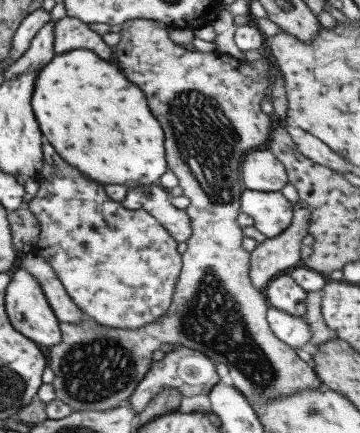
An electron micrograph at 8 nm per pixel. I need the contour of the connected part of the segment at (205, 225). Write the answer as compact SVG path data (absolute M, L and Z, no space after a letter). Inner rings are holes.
M134 19L123 22L119 31L119 43L115 45L115 61L119 65L119 69L123 71L123 75L127 77L127 81L131 81L135 87L139 87L145 95L145 101L151 109L151 115L161 123L161 129L165 133L165 159L167 167L175 175L179 187L183 189L182 195L189 200L189 205L183 211L190 221L191 235L185 241L187 248L185 252L181 253L181 267L177 279L174 284L173 295L171 296L171 303L167 306L167 311L152 324L145 324L135 329L115 329L105 327L104 325L96 324L91 318L89 321L80 321L74 324L59 323L60 340L59 343L52 345L49 348L49 367L54 373L52 379L52 386L55 392L55 397L66 403L74 412L86 410L103 410L117 407L123 400L126 400L141 378L147 373L151 366L151 353L155 349L159 349L163 343L171 343L171 345L181 345L188 347L192 350L200 351L201 354L212 360L214 363L224 363L228 367L229 377L231 377L232 387L239 393L243 394L245 399L253 407L256 412L257 408L266 402L267 398L276 398L279 396L290 396L296 394L299 390L315 389L318 386L319 379L316 377L314 370L309 368L305 361L301 360L289 344L283 343L275 334L270 330L266 320L266 309L268 304L262 291L258 290L251 281L247 273L249 272L249 252L242 248L243 233L242 228L237 224L237 213L240 212L239 197L243 190L242 184L239 179L239 169L242 159L250 151L255 150L255 147L263 145L263 143L271 139L270 130L274 126L273 118L268 114L261 112L259 105L263 99L269 99L271 79L272 58L269 49L263 46L259 49L261 53L260 59L252 62L242 62L236 60L234 57L220 54L218 51L213 52L199 52L195 49L188 51L181 46L171 42L167 38L168 27L158 21L148 19Z

